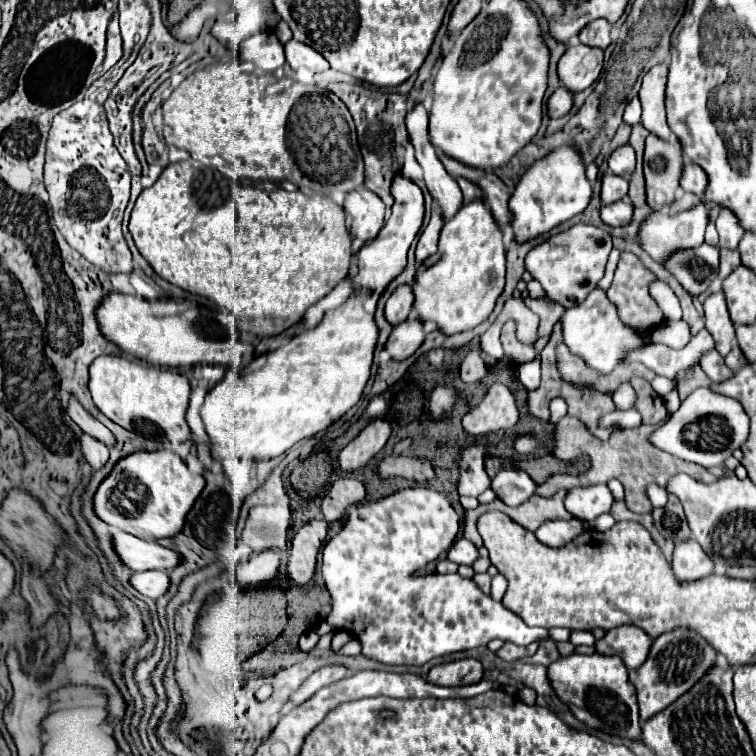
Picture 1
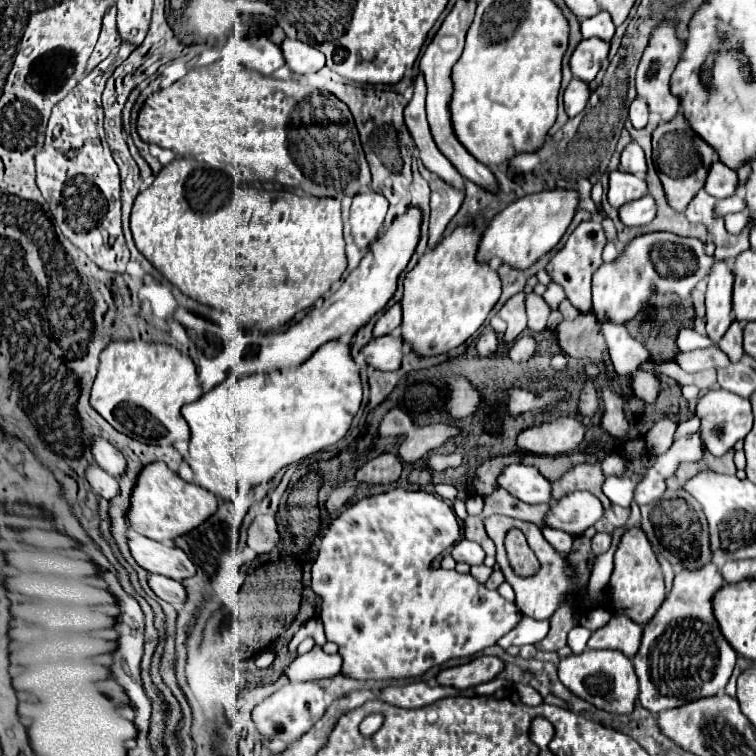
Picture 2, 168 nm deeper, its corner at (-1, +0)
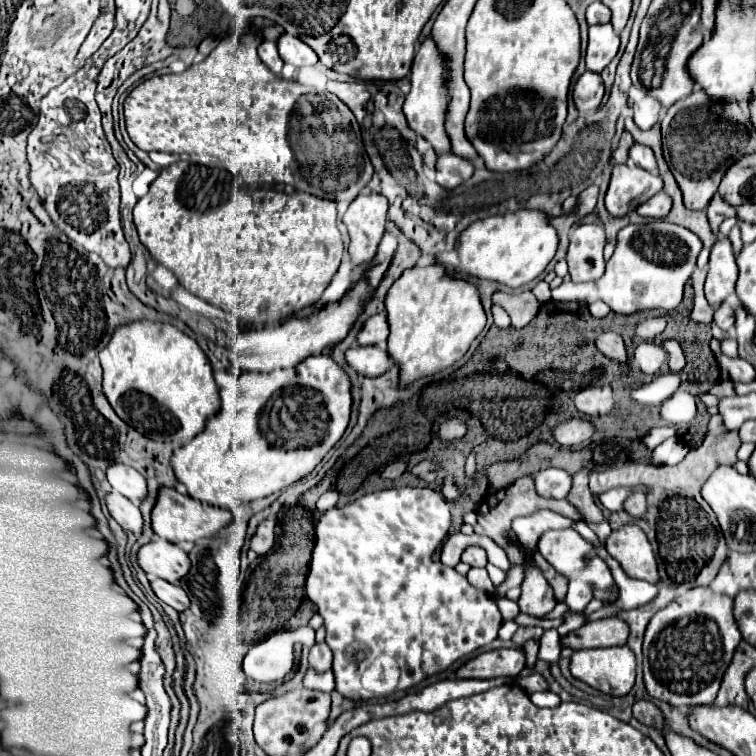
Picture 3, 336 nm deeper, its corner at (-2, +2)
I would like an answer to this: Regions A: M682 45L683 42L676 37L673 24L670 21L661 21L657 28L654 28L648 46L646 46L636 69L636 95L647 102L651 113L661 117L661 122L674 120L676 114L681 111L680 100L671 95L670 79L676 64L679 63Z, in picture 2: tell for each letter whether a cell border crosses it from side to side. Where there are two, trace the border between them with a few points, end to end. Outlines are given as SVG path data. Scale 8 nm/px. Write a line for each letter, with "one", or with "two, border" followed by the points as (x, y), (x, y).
A: one

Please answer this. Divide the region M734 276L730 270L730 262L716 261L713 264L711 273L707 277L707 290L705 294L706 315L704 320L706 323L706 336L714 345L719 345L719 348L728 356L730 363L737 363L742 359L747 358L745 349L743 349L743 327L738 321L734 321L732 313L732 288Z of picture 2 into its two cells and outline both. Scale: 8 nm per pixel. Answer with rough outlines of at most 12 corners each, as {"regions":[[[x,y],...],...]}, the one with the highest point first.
{"regions":[[[730,262],[707,277],[706,336],[718,345],[734,321]],[[738,321],[719,342],[730,363],[747,358],[743,327]]]}

